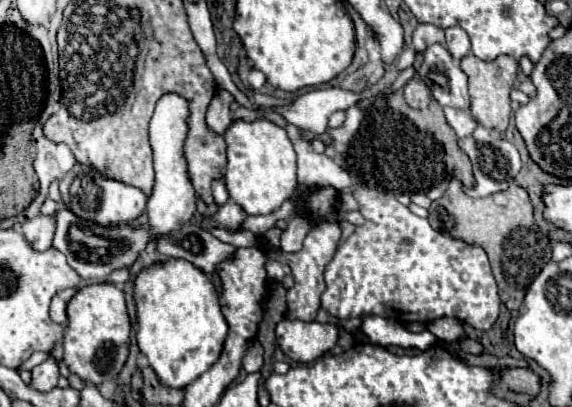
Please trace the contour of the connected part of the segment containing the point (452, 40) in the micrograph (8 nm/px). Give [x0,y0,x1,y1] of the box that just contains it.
[445,26,471,60]

